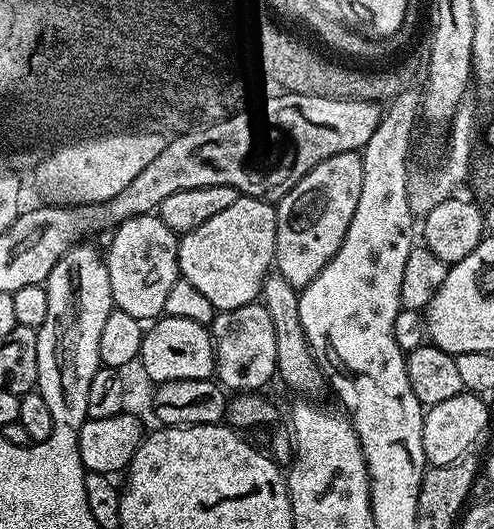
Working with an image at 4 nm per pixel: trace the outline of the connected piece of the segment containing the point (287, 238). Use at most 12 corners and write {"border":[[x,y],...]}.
{"border":[[339,153],[276,206],[275,272],[297,291],[334,259],[364,159]]}

